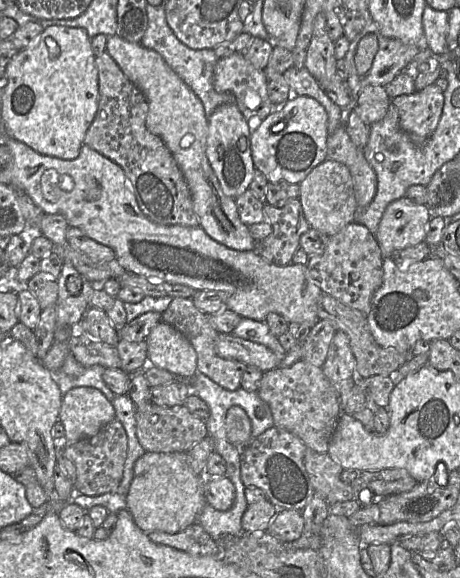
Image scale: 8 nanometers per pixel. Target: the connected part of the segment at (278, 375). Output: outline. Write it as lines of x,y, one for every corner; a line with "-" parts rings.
300,359
289,367
279,366
265,371
257,393
270,407
274,427
297,436
312,451
328,453
330,440
342,411
338,393
322,367

